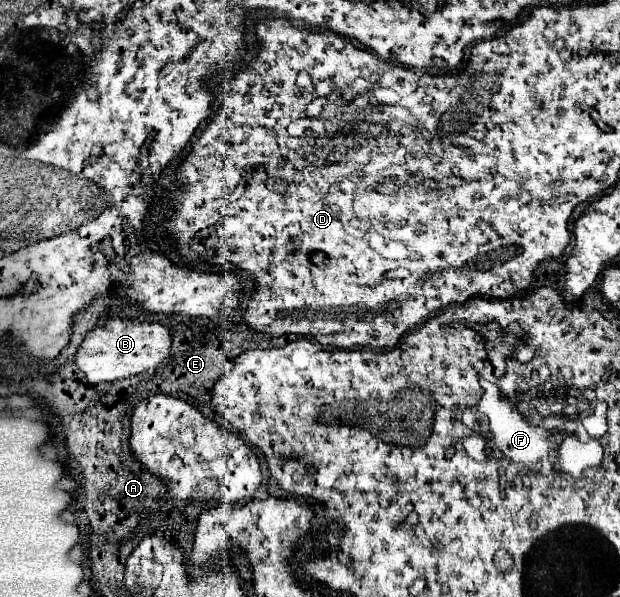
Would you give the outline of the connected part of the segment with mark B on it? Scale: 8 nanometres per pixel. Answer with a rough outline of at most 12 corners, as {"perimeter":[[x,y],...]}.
{"perimeter":[[112,318],[76,364],[90,384],[156,370],[172,338],[158,322]]}

